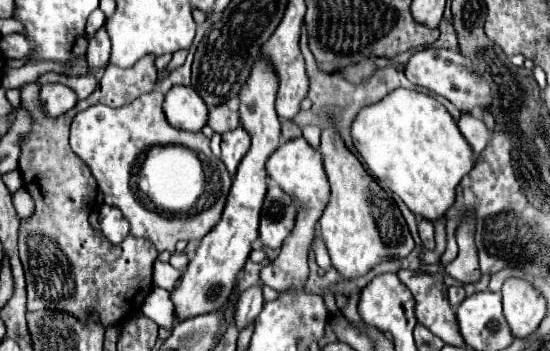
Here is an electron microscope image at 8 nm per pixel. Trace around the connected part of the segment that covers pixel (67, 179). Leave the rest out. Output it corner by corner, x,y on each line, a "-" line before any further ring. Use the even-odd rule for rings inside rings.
148,54
128,70
108,66
98,88
86,100
80,100
72,110
56,118
42,108
38,84
24,84
20,88
22,104
32,116
32,134
22,146
20,174
24,188
34,200
34,214
20,220
18,234
20,260
26,274
28,310
52,308
68,312
78,320
86,320
88,314
96,310
100,322
108,328
140,310
152,290
152,266
158,256
154,244
148,238
128,236
122,244
114,246
90,226
88,216
98,194
98,184
92,178
90,168
70,150
68,132
72,118
94,104
120,108
138,96
152,92
158,74
154,60
156,56

